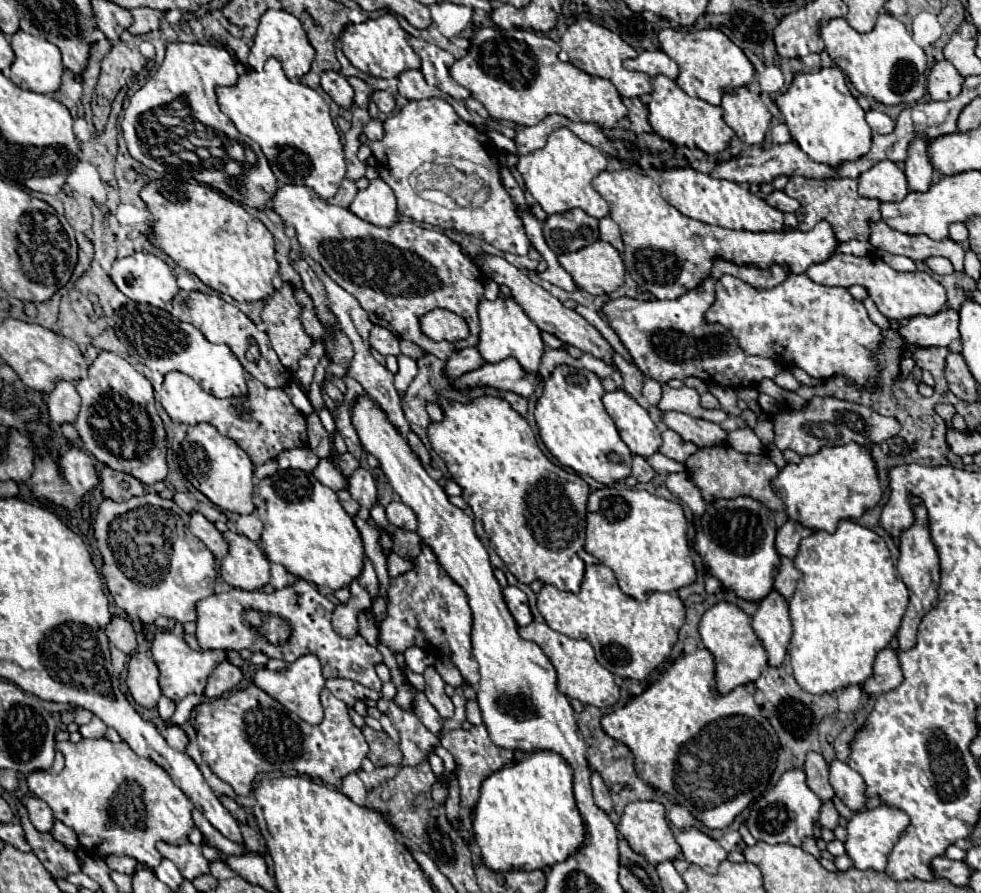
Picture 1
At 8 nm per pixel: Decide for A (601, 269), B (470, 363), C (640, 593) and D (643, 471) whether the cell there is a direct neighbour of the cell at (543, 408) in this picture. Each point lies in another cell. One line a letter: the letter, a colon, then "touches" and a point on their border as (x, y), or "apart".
A: apart
B: apart
C: touches (613, 483)
D: touches (630, 464)

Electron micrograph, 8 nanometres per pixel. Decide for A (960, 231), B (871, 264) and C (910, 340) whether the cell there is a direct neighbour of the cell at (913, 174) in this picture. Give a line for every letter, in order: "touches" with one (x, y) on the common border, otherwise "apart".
A: apart
B: apart
C: apart

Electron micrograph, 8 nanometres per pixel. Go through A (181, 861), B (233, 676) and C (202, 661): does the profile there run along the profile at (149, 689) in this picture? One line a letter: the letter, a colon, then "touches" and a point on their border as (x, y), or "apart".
A: apart
B: apart
C: touches (158, 671)

